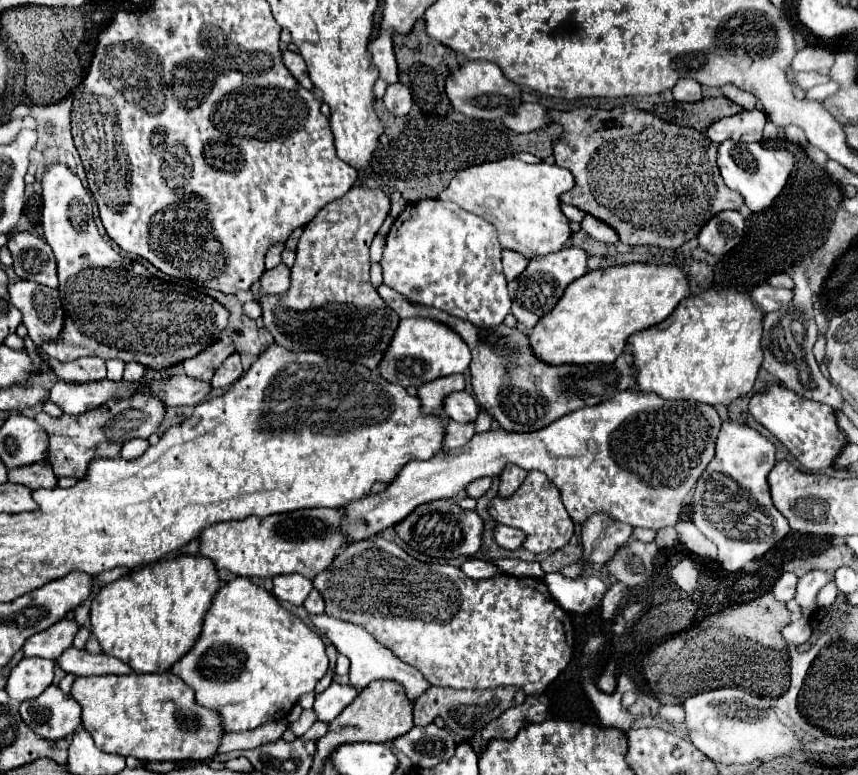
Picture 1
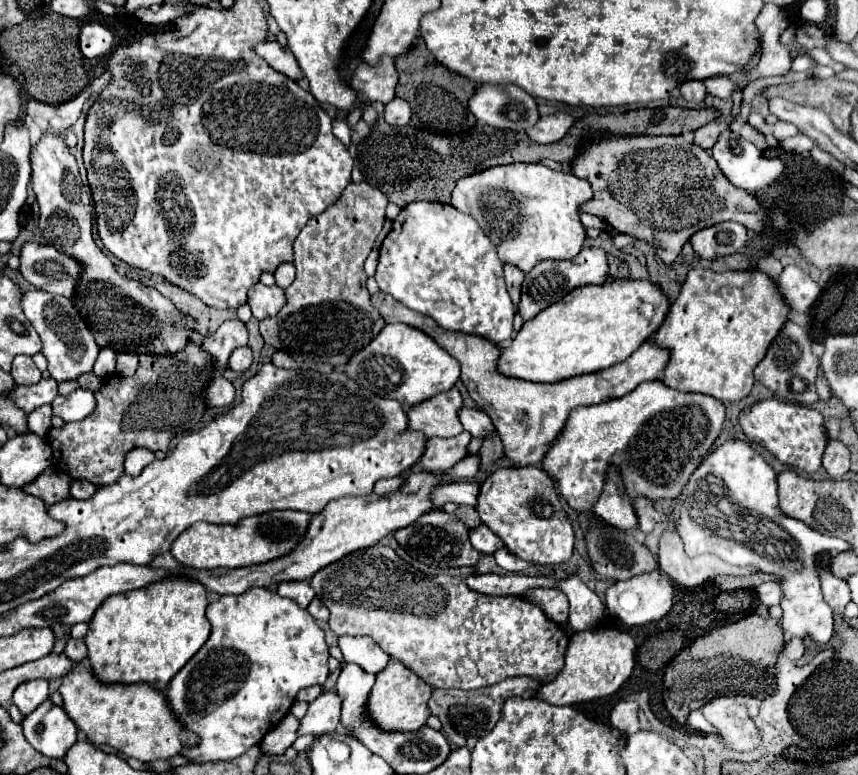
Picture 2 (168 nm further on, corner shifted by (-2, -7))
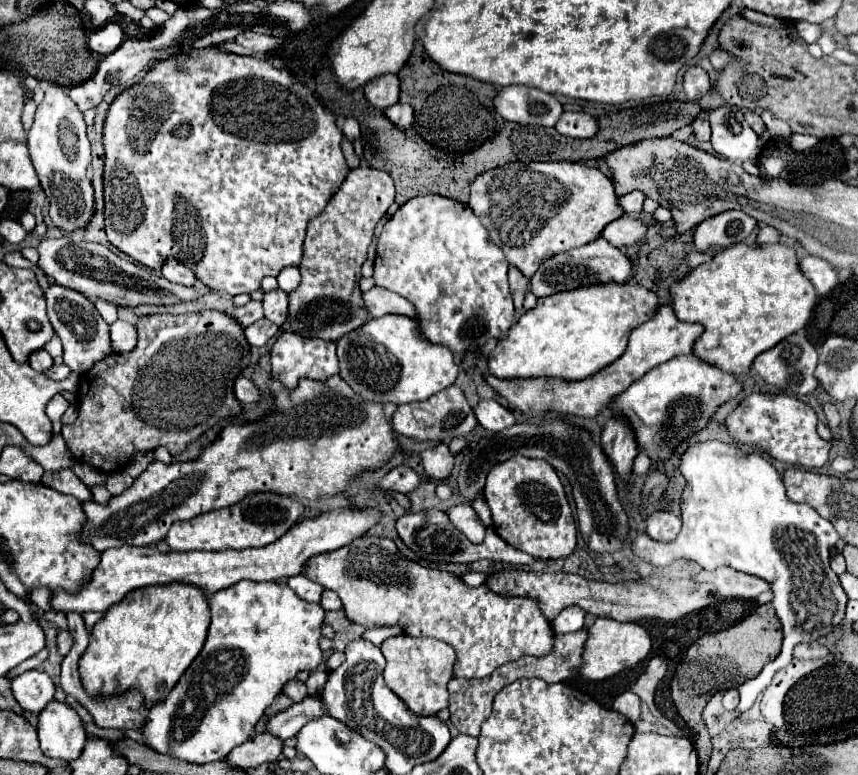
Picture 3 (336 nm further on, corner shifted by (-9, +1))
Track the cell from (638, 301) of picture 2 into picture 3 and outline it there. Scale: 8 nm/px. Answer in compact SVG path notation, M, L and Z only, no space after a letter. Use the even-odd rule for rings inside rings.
M603 284L603 286L595 286L595 288L577 288L575 292L559 292L555 296L545 296L545 298L539 298L537 300L537 306L533 310L527 310L507 332L507 336L503 338L503 342L499 340L497 346L493 348L493 352L487 356L487 372L495 378L501 378L501 380L527 380L527 378L561 378L561 380L585 380L593 374L597 374L601 368L609 366L615 358L623 356L625 348L627 348L627 340L629 340L629 334L633 328L637 328L639 324L643 324L645 320L649 320L651 316L655 316L657 312L657 296L639 286L639 284Z

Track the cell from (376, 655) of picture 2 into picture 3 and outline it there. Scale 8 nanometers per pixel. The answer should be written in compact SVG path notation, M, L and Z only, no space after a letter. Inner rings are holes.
M383 626L383 628L371 628L371 630L365 630L363 632L363 638L365 640L371 640L375 646L379 646L385 638L389 636L395 636L395 634L401 634L401 628L399 626Z

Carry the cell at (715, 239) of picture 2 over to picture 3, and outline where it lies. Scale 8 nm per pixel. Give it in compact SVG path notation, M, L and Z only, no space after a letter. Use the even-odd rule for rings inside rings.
M727 210L703 220L695 228L695 246L699 252L723 250L743 242L755 228L755 218L741 210Z

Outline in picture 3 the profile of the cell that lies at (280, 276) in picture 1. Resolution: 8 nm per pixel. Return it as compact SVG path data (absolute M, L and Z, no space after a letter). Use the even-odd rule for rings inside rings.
M281 290L269 292L269 294L265 294L263 306L265 306L265 318L269 318L273 324L281 326L285 322L285 318L287 318L287 306L289 306L287 294L283 294Z

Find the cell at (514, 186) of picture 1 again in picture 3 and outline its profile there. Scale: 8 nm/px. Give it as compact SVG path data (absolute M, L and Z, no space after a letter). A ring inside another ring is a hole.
M521 162L495 168L471 182L469 206L487 228L491 240L505 252L507 262L519 268L525 278L531 278L543 260L597 240L609 222L625 214L623 206L619 206L619 196L615 194L611 178L599 168L581 162Z

